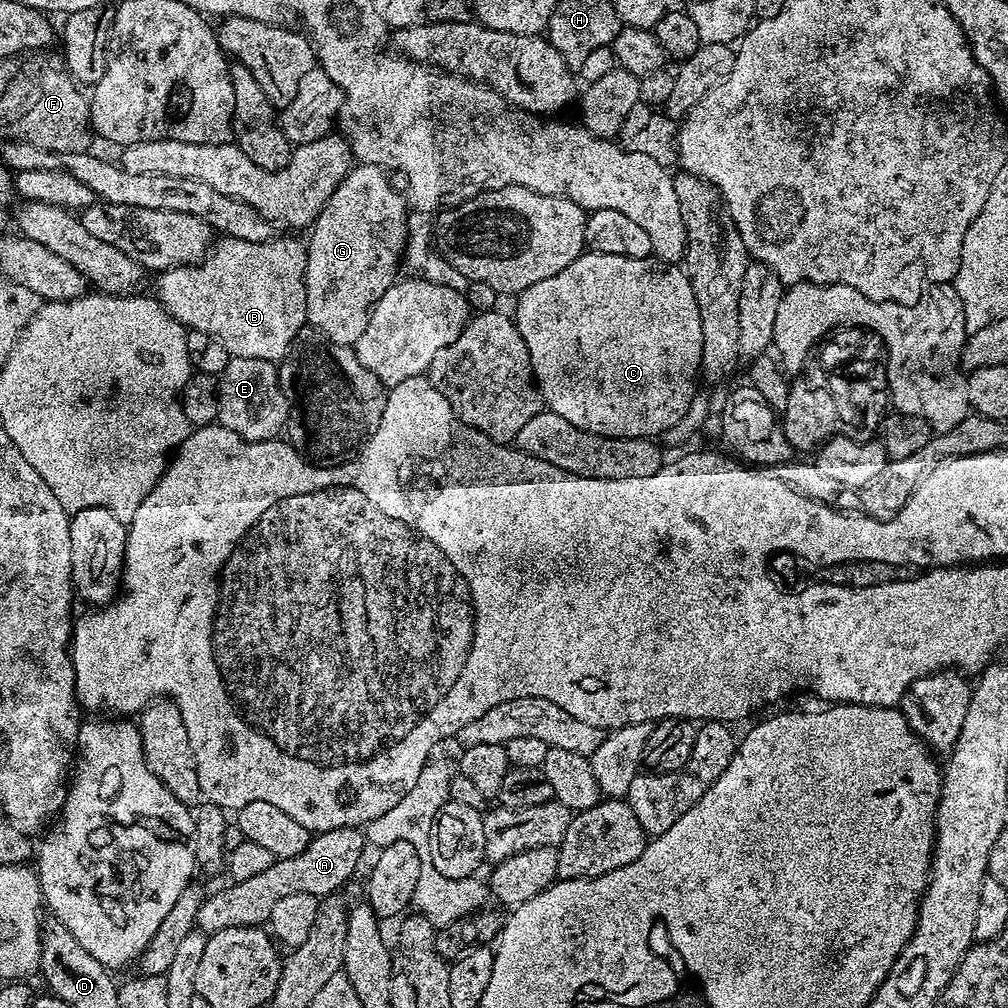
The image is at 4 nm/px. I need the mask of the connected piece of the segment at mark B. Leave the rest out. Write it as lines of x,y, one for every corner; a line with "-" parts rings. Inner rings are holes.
288,234
285,240
273,238
271,240
263,240
262,242
246,242
242,238
230,238
229,236
217,239
214,247
200,263
183,264
177,268
168,268
165,272
159,273
155,277
155,299
159,300
164,309
178,323
184,325
185,329
193,328
194,330
202,330
202,334
210,334
214,338
218,338
222,342
222,346
226,346
229,356
262,358
263,360
279,362
292,349
292,343
296,341
297,336
305,331
308,324
308,315
306,314
306,262
308,261
308,250
303,239
295,240
292,236
295,235

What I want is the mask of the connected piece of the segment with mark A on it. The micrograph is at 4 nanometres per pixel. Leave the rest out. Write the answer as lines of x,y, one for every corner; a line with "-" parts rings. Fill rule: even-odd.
356,826
315,833
302,854
277,859
265,872
249,878
247,882
228,882
217,892
209,891
198,909
196,928
204,934
231,928
259,928
267,925
270,910
274,910
274,905
289,894
314,894
317,898
323,898
339,893
340,887
355,874
364,856
364,848
365,833

